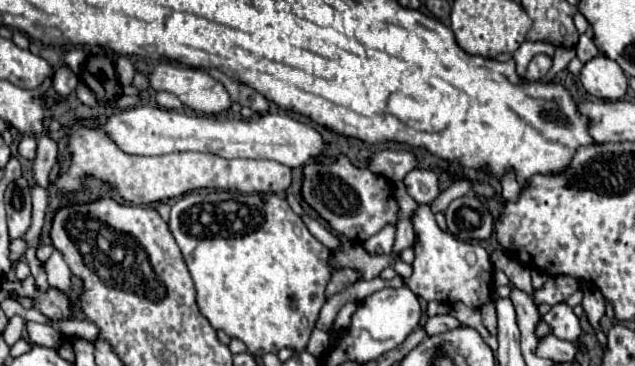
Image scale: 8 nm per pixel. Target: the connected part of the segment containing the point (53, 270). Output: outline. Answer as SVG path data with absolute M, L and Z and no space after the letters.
M53 249L49 261L45 263L45 271L47 271L47 281L51 287L57 289L69 289L71 285L71 269L67 267L63 253L59 253L59 249Z

